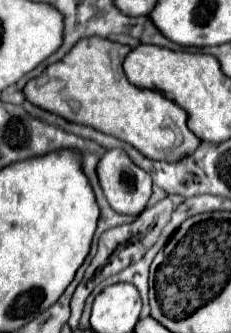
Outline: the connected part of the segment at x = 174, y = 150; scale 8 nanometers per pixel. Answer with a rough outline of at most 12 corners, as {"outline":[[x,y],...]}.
{"outline":[[84,38],[26,100],[180,162],[188,114],[128,82],[130,46]]}

